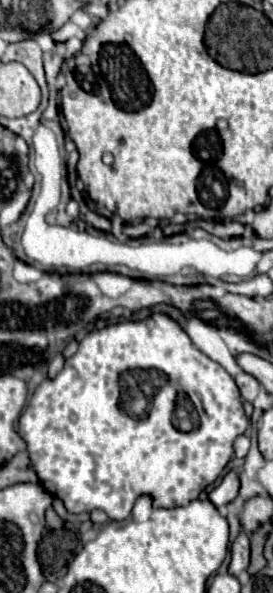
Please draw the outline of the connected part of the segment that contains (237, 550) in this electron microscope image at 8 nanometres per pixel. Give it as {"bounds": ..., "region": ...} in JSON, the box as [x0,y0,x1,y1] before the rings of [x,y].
{"bounds":[230,533,250,575],"region":[[[240,533],[236,537],[236,541],[232,543],[230,547],[230,553],[232,553],[232,561],[230,561],[230,575],[238,575],[240,571],[248,569],[248,563],[250,563],[250,541],[244,533]]]}

